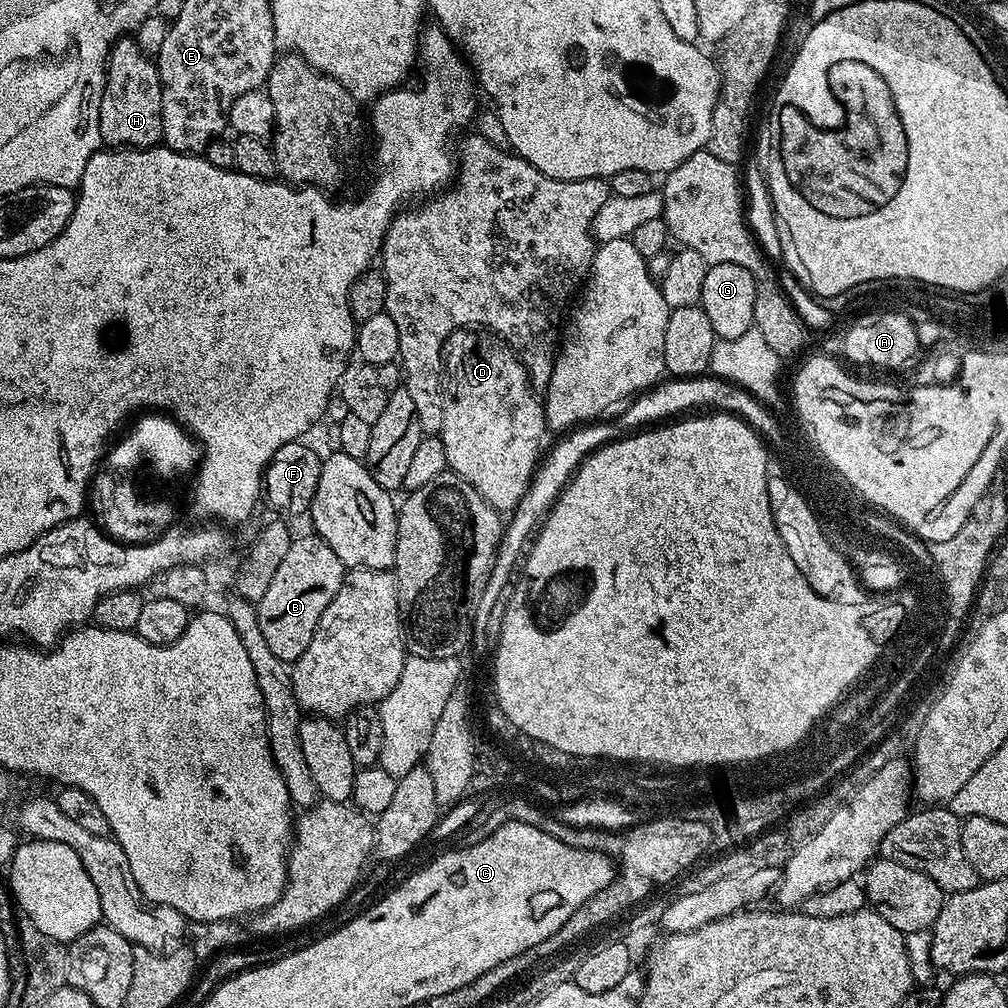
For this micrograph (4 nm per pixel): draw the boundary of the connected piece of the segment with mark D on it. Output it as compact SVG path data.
M475 327L459 328L448 336L442 356L444 413L438 433L442 446L446 446L446 462L451 471L470 482L489 506L501 514L511 514L521 507L542 456L540 443L544 440L546 421L543 403L538 396L536 400L535 394L519 355L499 336Z

